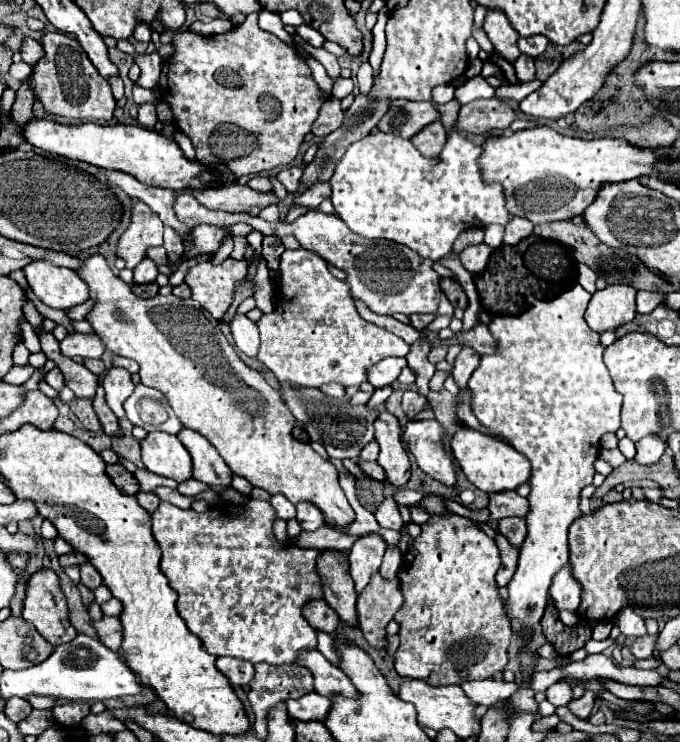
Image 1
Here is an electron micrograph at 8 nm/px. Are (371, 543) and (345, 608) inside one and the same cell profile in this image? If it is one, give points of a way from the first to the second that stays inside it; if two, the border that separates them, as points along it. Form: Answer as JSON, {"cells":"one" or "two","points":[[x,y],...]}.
{"cells":"two","points":[[346,552],[346,555],[349,560],[350,576],[352,577],[354,588],[356,594],[358,595]]}

